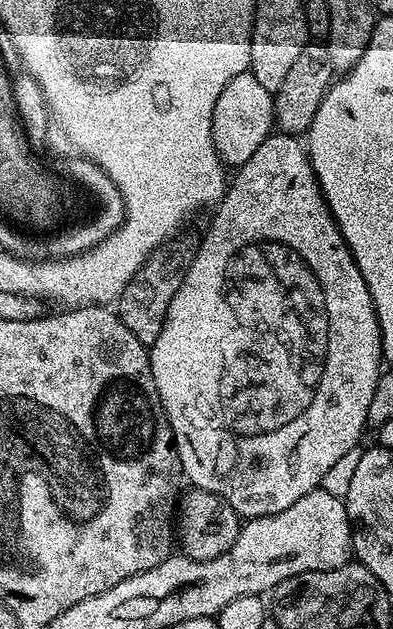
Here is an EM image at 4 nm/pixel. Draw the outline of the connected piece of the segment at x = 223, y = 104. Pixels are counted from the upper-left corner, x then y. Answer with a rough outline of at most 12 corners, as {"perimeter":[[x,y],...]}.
{"perimeter":[[250,71],[216,98],[212,140],[227,167],[273,133],[273,93]]}

